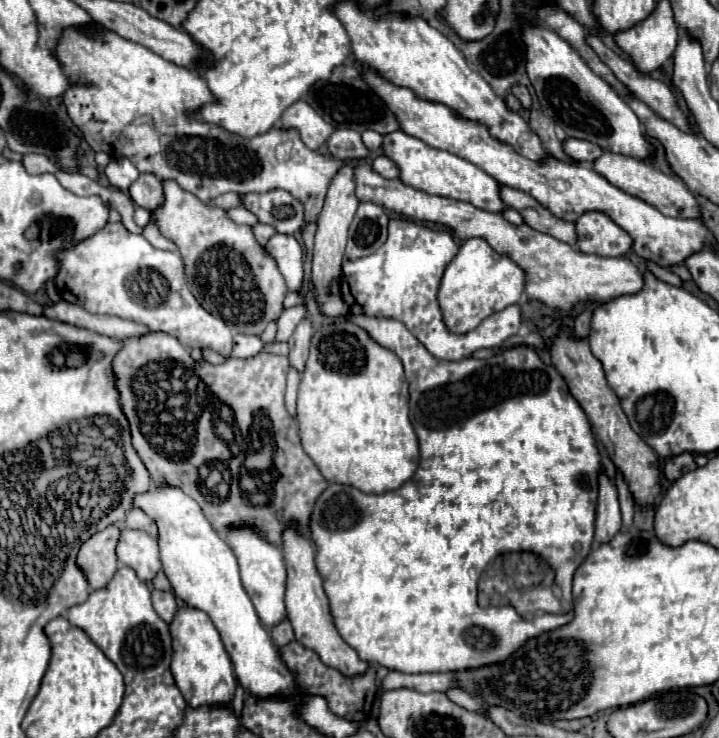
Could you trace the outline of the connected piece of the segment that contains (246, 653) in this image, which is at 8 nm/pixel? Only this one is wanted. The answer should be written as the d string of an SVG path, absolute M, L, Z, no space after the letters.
M166 483L146 491L144 495L136 495L132 505L156 521L160 561L174 593L186 605L210 615L212 623L220 631L220 639L232 659L234 671L240 677L240 685L256 697L294 695L294 675L282 663L278 647L272 643L268 631L260 625L254 605L242 587L236 557L222 535L212 529L200 511L200 505L192 497L184 495L180 487Z

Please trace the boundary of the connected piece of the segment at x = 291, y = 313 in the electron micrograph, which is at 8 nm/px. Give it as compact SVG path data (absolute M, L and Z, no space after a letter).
M304 305L286 309L286 311L280 315L280 319L278 319L278 333L276 333L276 337L274 337L274 343L276 343L276 341L286 341L286 339L292 335L292 331L296 329L298 321L304 319L304 317L306 317L306 307L304 307Z

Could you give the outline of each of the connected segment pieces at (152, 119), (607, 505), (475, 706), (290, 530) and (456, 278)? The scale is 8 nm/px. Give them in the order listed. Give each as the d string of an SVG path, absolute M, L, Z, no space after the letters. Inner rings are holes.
M98 23L90 31L68 27L60 35L60 43L56 43L56 59L60 59L64 75L72 83L62 95L68 117L94 151L130 157L142 173L172 179L202 201L230 191L264 193L284 189L304 203L306 221L314 221L322 209L330 179L344 163L310 151L294 129L282 131L274 127L262 133L258 151L254 151L252 139L242 139L242 145L238 145L238 137L222 127L190 119L190 111L214 101L206 81L138 43L120 39L120 35ZM286 141L292 141L292 155L288 161L278 161L276 147Z
M604 469L598 475L598 503L596 503L596 541L608 543L622 527L620 507L618 507L618 491L616 485L610 481Z
M450 689L446 695L448 695L448 699L452 699L456 705L460 705L460 707L464 707L464 709L468 709L468 711L480 711L480 715L486 715L484 705L482 705L478 699L474 699L472 695L468 695L468 693L460 691L460 689Z
M290 521L286 525L286 529L282 531L282 555L286 561L286 593L284 593L284 605L286 605L286 615L294 627L294 635L296 641L300 641L304 647L312 649L324 665L338 669L342 675L352 677L352 675L362 675L364 671L368 671L368 663L358 659L358 653L346 645L342 641L342 637L338 635L334 623L332 623L332 615L328 609L328 597L324 593L322 587L322 577L316 571L316 563L314 563L314 545L312 541L302 535L296 529L296 523Z
M482 237L466 239L458 255L446 267L438 291L438 303L446 327L458 335L472 331L488 315L518 303L524 295L524 285L526 271L520 265L516 265L508 255L496 253Z

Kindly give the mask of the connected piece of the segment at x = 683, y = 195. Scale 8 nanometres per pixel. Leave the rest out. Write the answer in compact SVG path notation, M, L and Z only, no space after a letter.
M604 151L604 155L600 155L600 159L594 161L594 171L600 173L602 177L606 177L612 185L620 187L622 191L626 191L630 195L636 195L636 197L644 199L646 203L654 205L664 215L686 217L686 219L698 219L700 217L700 207L696 203L696 197L694 197L694 193L688 191L688 187L683 181L676 175L666 174L654 169L652 165L648 165L644 161Z

